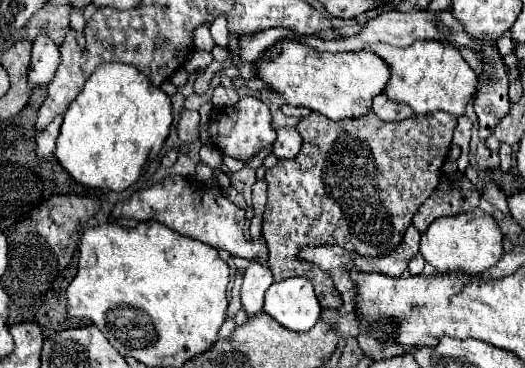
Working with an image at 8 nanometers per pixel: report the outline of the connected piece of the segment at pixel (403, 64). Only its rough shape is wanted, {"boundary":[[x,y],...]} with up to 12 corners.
{"boundary":[[434,41],[368,45],[392,75],[384,93],[416,115],[464,115],[476,73]]}

